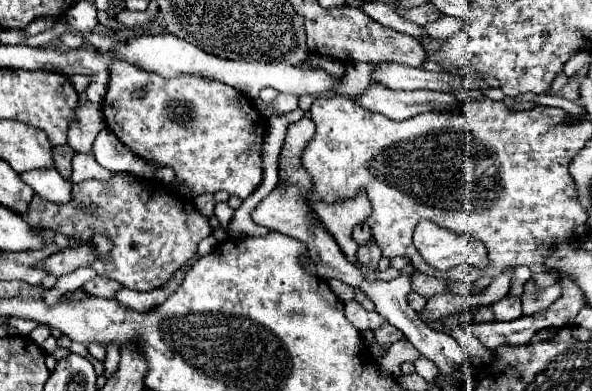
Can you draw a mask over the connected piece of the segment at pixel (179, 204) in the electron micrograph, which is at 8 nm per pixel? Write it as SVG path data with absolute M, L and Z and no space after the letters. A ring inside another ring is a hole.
M116 173L110 181L72 183L72 201L62 203L62 205L44 201L38 195L34 195L34 199L30 203L30 211L28 211L28 223L32 223L34 227L40 225L42 229L52 229L52 231L64 233L66 237L72 237L78 241L78 245L66 247L66 249L58 251L56 255L40 261L36 265L38 269L46 271L48 275L62 277L80 267L94 267L98 271L98 275L114 279L114 281L122 283L124 287L136 289L136 291L150 291L150 289L162 287L196 253L198 243L212 233L208 217L200 215L190 199L176 195L176 193L168 193L164 189L164 183L160 183L156 179L148 181L148 179L134 177L130 173ZM96 233L106 235L112 241L112 251L106 257L98 257L98 251L92 243L92 237Z

